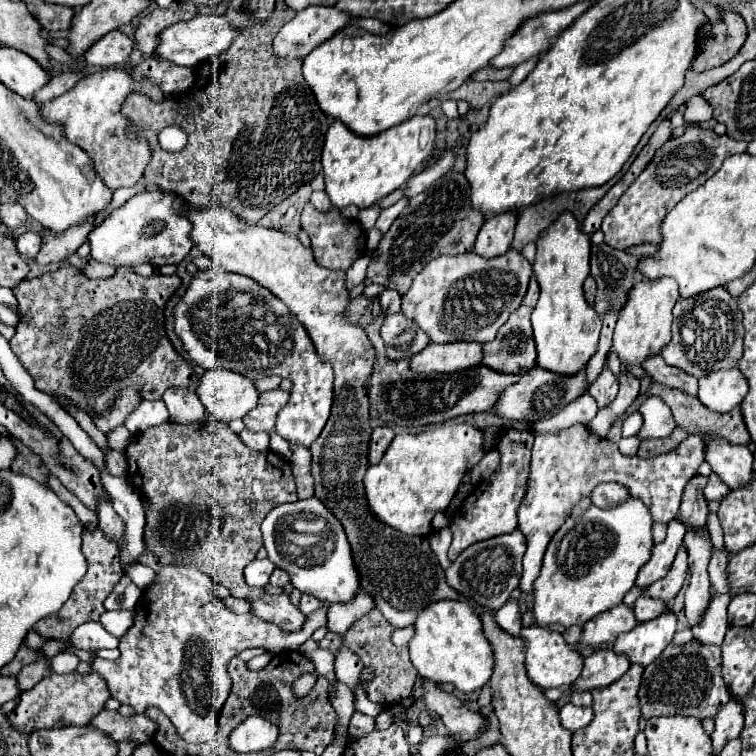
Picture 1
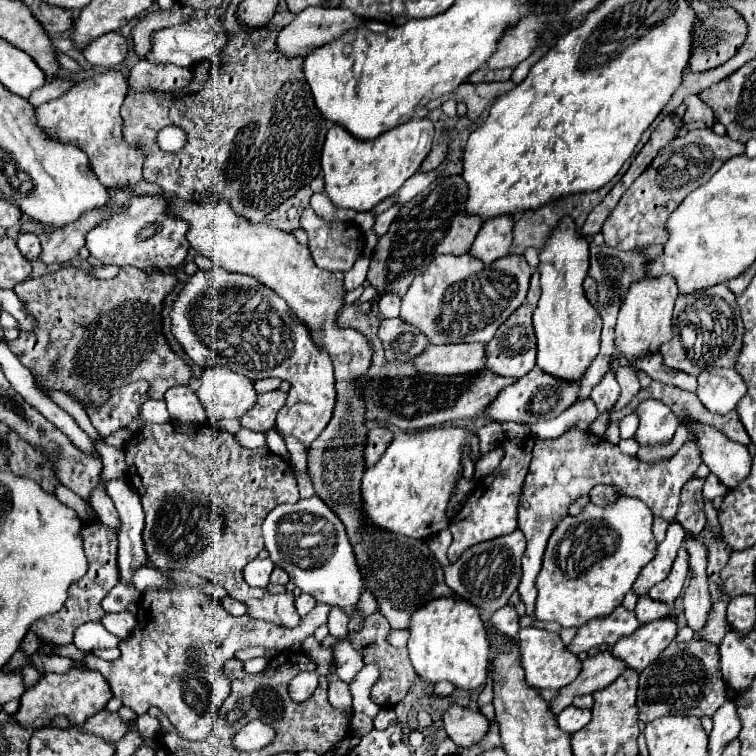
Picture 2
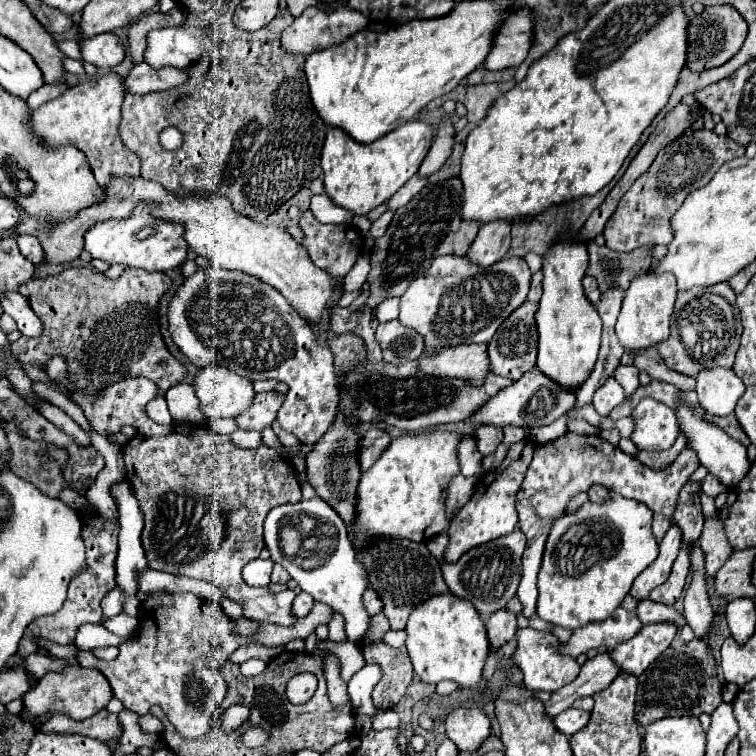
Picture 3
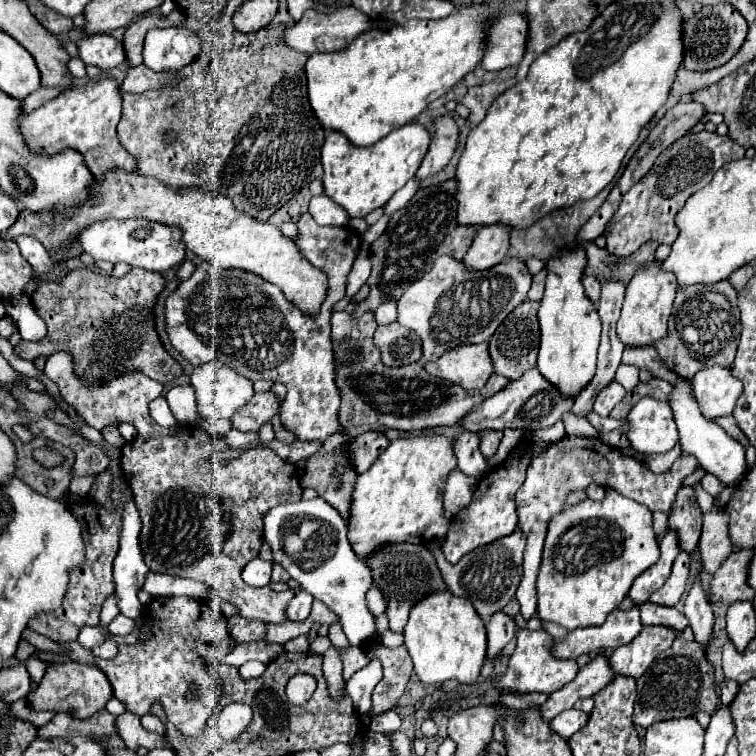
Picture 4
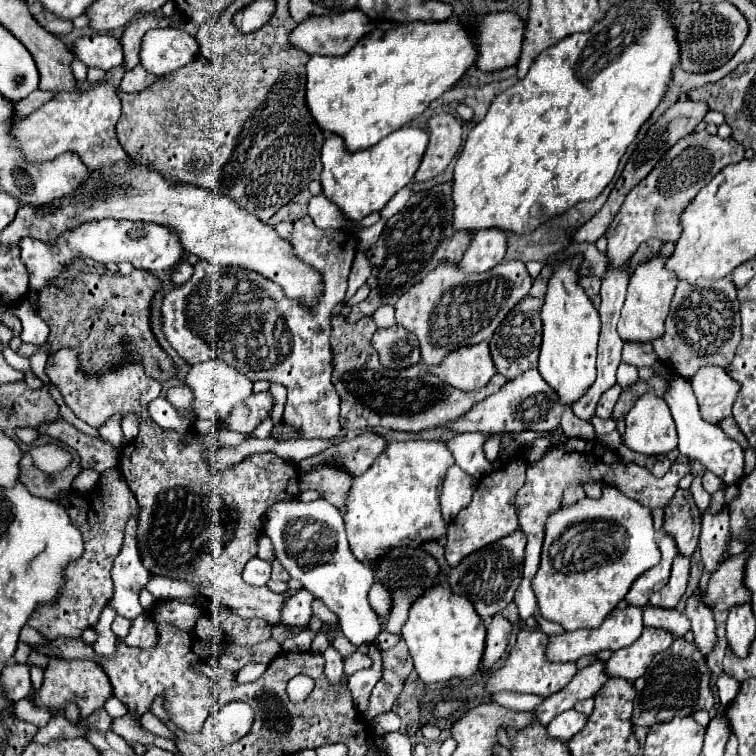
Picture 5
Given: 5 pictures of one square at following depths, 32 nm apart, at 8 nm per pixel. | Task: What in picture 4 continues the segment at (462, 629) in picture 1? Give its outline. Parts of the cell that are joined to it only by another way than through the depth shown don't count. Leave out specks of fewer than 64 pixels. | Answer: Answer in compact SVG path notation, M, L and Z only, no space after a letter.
M436 592L412 608L404 628L406 648L414 662L414 672L426 684L440 684L444 680L458 680L460 684L474 684L486 660L486 628L476 608L452 592Z

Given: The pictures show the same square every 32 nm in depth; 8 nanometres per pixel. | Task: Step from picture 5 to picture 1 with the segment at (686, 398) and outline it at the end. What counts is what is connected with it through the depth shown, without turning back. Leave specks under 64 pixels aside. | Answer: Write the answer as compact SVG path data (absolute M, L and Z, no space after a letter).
M710 438L706 462L732 490L748 486L754 480L754 456L746 446L734 446L722 438Z

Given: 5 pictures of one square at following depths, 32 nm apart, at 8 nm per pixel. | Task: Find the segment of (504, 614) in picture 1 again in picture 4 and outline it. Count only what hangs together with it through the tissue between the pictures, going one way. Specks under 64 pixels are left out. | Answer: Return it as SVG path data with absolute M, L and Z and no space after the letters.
M496 612L486 624L486 632L488 632L488 658L496 658L500 650L512 640L516 632L516 622L512 616Z

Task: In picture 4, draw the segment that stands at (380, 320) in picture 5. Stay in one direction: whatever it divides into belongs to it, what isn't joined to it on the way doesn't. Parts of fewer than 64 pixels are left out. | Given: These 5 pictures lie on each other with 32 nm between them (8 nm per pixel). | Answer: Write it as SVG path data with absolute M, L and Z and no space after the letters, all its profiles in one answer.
M396 300L382 302L380 308L374 312L374 318L376 318L378 324L386 324L386 322L390 324L390 322L394 322L396 320Z

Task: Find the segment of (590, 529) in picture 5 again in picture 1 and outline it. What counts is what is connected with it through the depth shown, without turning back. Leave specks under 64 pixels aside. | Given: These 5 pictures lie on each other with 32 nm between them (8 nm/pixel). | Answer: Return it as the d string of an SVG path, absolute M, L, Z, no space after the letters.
M630 498L628 502L602 510L598 506L590 506L584 516L580 518L568 518L564 526L556 532L556 536L550 540L550 546L544 554L544 564L534 580L534 622L540 626L548 624L560 624L560 626L582 626L596 614L620 604L626 596L626 592L636 584L636 574L642 564L646 564L650 556L650 548L654 544L652 540L652 518L648 508L638 500Z

